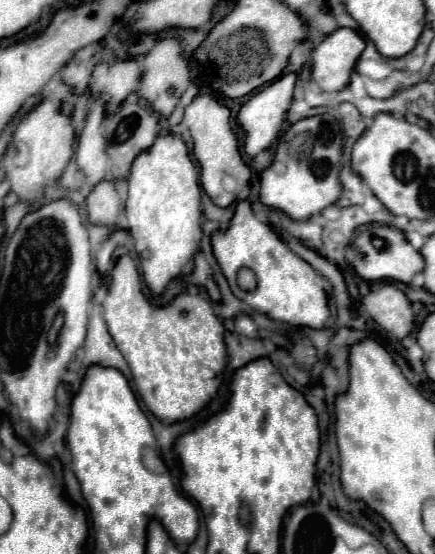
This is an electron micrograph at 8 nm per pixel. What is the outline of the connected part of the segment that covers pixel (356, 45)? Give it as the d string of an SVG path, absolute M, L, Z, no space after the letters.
M337 28L313 50L313 80L325 92L339 92L351 82L365 40L351 28Z

